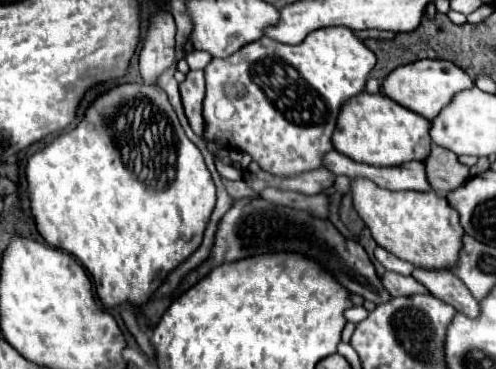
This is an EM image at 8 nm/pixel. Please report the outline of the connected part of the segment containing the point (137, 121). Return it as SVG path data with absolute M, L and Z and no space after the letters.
M126 82L126 84L114 86L106 92L102 92L86 108L84 118L80 120L80 124L74 130L60 134L46 148L38 150L36 154L32 154L28 158L26 180L28 180L28 192L30 192L30 210L32 210L32 216L34 216L40 236L50 246L72 254L86 268L86 272L94 278L96 292L104 306L118 306L122 302L132 302L136 306L144 304L152 296L152 292L162 284L166 274L172 268L176 268L182 260L186 260L200 246L206 222L208 222L208 218L214 210L214 202L216 202L216 188L210 178L210 170L206 168L200 150L194 146L194 142L190 142L184 128L180 126L178 116L170 104L166 92L162 92L162 88L156 84L140 84L140 82Z

